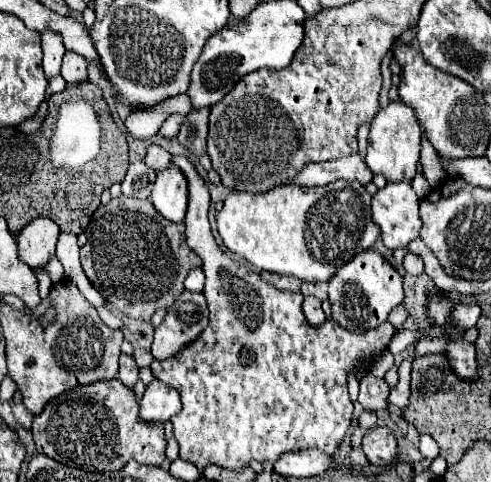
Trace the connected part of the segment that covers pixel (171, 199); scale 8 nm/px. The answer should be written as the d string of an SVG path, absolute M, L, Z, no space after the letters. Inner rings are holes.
M169 165L157 173L151 203L169 221L181 223L187 211L187 179L179 167Z

